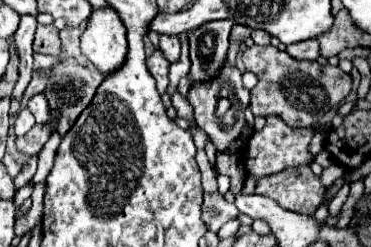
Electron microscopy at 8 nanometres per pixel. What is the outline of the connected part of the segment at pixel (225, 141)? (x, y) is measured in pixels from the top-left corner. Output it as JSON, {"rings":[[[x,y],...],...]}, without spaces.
{"rings":[[[225,62],[223,72],[219,72],[219,76],[213,82],[191,84],[187,98],[191,106],[195,108],[195,122],[207,132],[217,154],[229,152],[231,144],[241,136],[243,126],[245,126],[245,118],[239,118],[239,116],[243,116],[243,110],[249,106],[249,90],[243,88],[241,72]]]}

